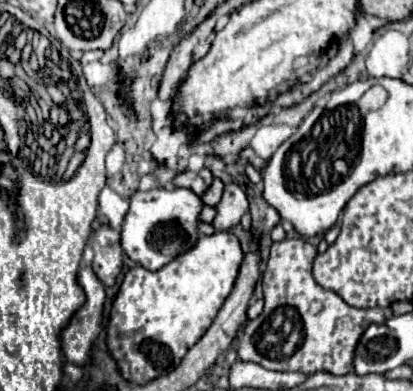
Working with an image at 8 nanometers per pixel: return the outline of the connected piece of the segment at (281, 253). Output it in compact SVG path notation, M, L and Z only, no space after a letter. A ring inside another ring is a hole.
M292 238L274 242L270 248L270 260L266 264L264 276L262 276L262 288L264 288L264 310L256 320L250 320L240 344L238 344L238 358L244 362L254 362L270 370L300 370L302 374L316 374L316 372L330 372L330 374L348 374L352 370L352 356L354 348L364 334L364 330L370 324L386 322L392 318L392 308L354 308L348 306L336 292L322 288L312 278L312 260L316 256L316 248L304 240L304 238ZM276 308L294 308L300 314L300 320L304 324L304 342L290 358L284 360L270 360L262 356L256 350L256 344L252 342L254 334L260 330L260 326L268 320L268 316Z

